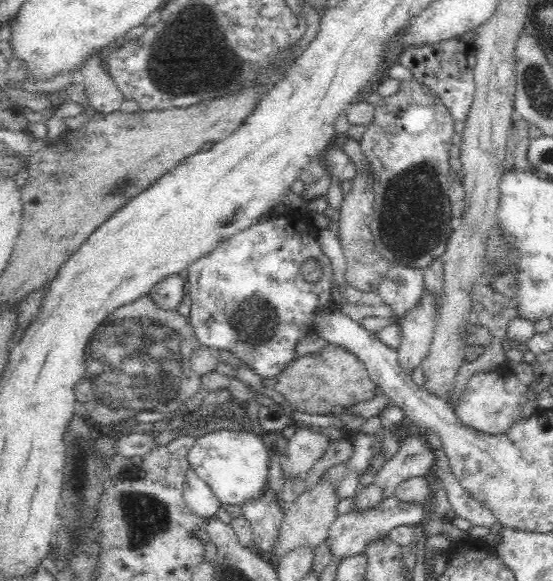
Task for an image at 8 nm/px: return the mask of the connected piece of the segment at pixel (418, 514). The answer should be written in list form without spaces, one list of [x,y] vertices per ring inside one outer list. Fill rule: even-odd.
[[[395,495],[387,496],[375,508],[338,514],[330,526],[326,543],[331,549],[333,558],[340,558],[342,561],[344,558],[361,554],[372,540],[386,535],[392,528],[397,528],[397,526],[401,525],[422,524],[422,520],[426,515],[428,515],[426,506],[400,501]]]

